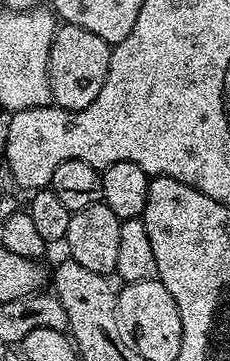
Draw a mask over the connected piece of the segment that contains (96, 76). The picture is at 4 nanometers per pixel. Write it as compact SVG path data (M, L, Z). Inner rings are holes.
M62 22L57 28L51 57L49 58L49 80L53 103L62 111L82 111L99 97L99 89L107 81L109 52L111 45L95 33L80 28L79 25Z

